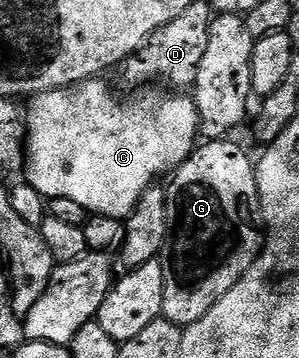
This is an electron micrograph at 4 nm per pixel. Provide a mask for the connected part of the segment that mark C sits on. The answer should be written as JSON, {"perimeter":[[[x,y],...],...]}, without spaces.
{"perimeter":[[[90,79],[68,89],[52,89],[50,93],[36,94],[28,105],[25,135],[27,160],[23,173],[29,176],[30,187],[42,193],[45,199],[71,199],[89,215],[129,218],[142,197],[152,190],[149,188],[153,180],[164,173],[172,174],[190,157],[201,133],[201,116],[192,96],[165,97],[150,113],[129,113],[128,107],[109,90],[105,79]]]}

